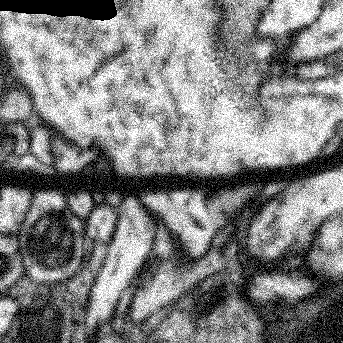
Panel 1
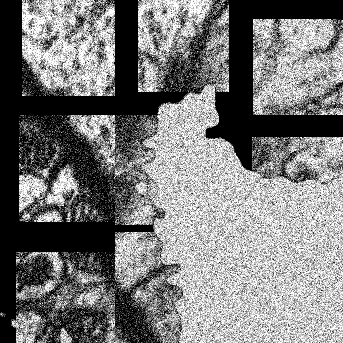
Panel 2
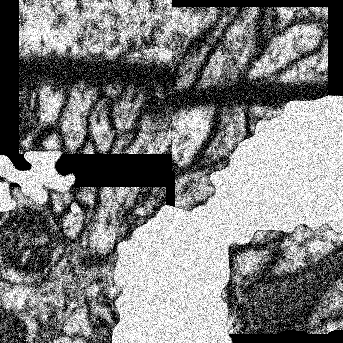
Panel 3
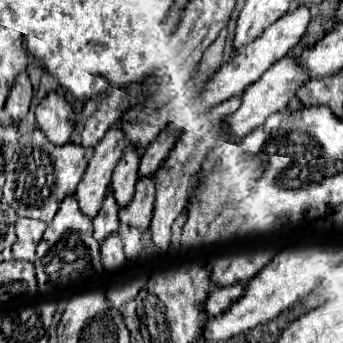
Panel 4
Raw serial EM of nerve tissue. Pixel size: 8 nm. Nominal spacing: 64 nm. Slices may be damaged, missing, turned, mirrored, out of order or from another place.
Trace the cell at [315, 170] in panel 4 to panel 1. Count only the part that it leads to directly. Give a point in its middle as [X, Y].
[301, 115]

